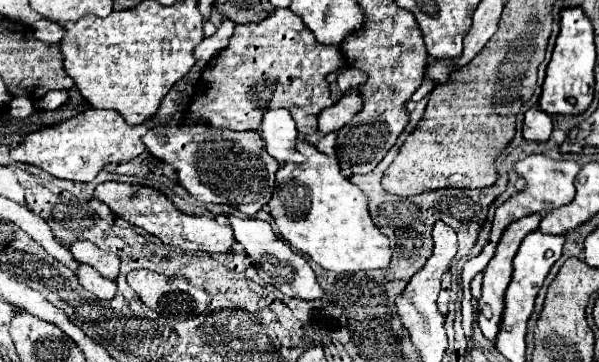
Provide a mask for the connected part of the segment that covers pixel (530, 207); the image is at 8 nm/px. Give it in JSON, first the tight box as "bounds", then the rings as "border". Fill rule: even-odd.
{"bounds":[462,155,580,293],"border":[[[530,155],[530,157],[524,157],[522,161],[516,163],[516,171],[524,177],[526,181],[526,187],[522,193],[510,197],[504,205],[500,205],[496,209],[496,215],[494,215],[494,225],[492,225],[492,233],[490,233],[490,239],[488,243],[484,245],[482,253],[468,259],[468,263],[464,263],[464,271],[462,271],[462,281],[464,281],[464,291],[468,293],[470,289],[470,281],[480,273],[484,271],[484,267],[490,263],[492,255],[496,253],[496,243],[500,241],[500,235],[504,233],[504,229],[516,221],[516,219],[522,219],[526,215],[532,215],[532,213],[542,213],[546,215],[546,211],[552,211],[556,207],[562,207],[562,205],[568,205],[572,203],[574,195],[576,195],[576,187],[574,187],[574,179],[580,171],[580,165],[576,161],[554,161],[550,159],[548,155]]]}

